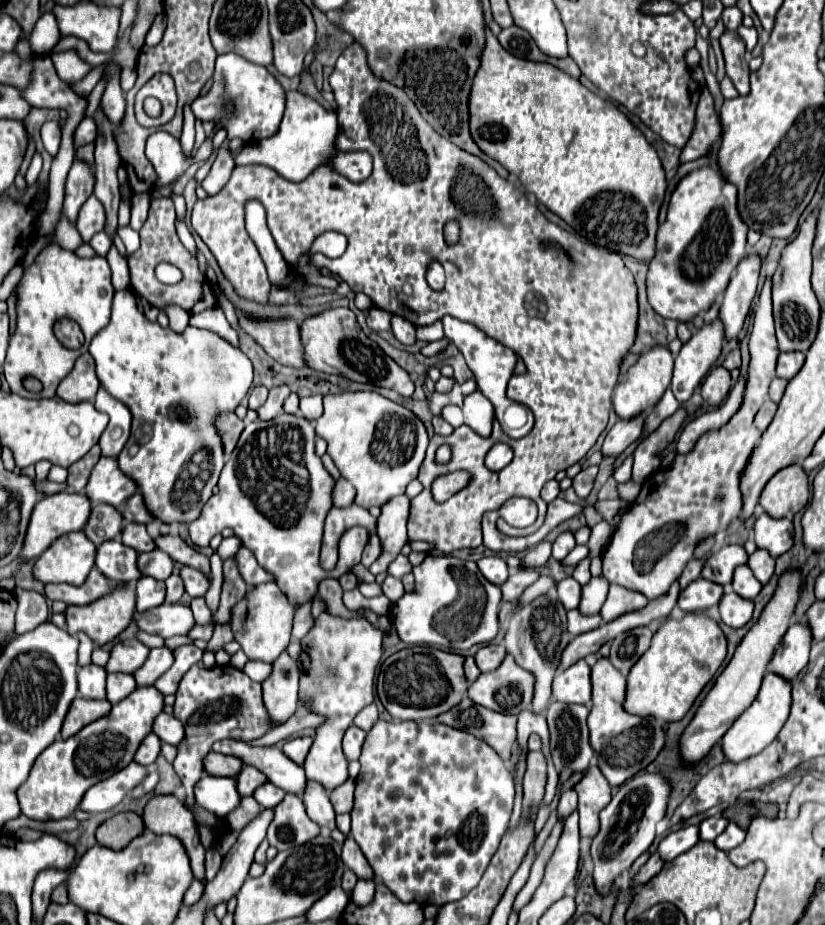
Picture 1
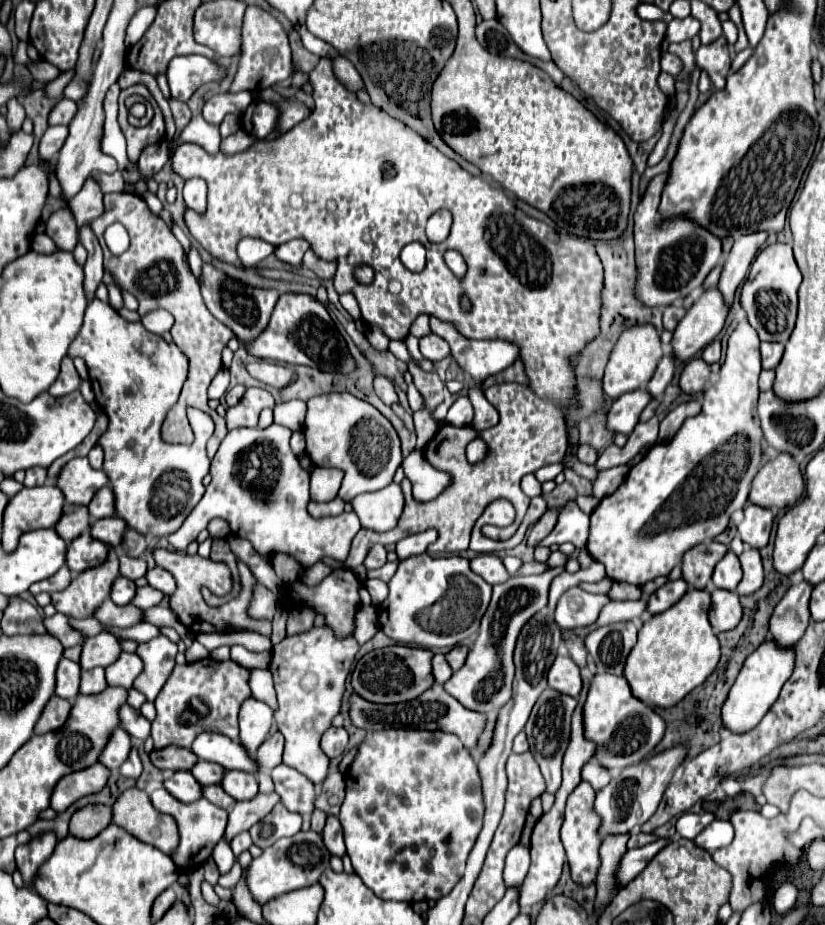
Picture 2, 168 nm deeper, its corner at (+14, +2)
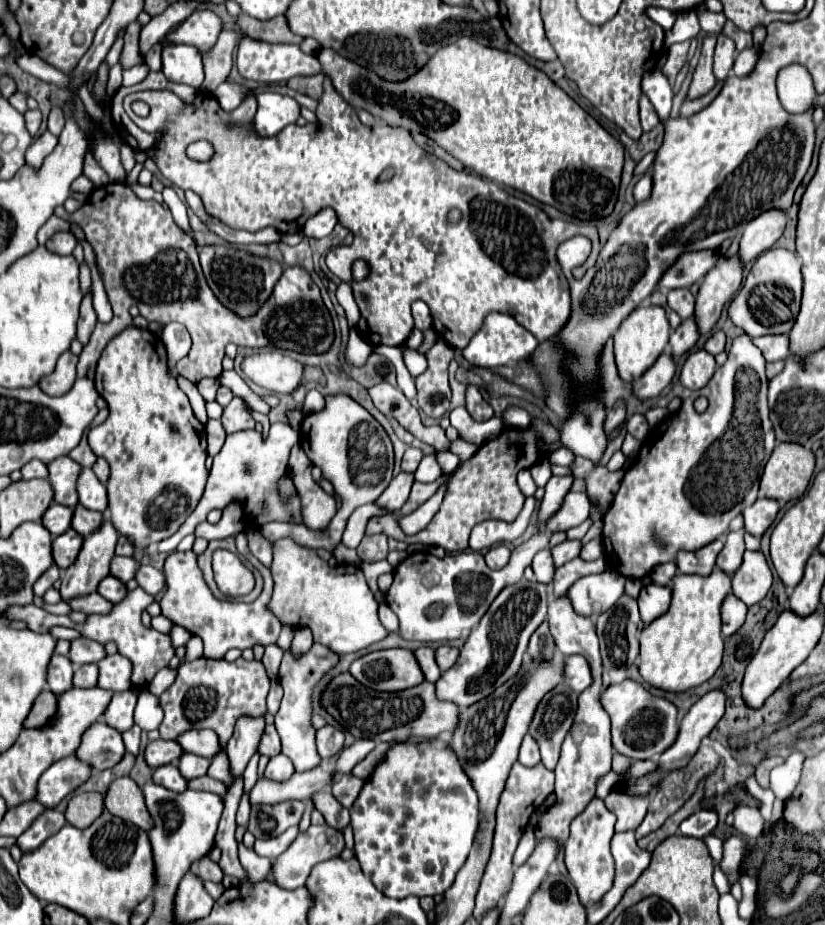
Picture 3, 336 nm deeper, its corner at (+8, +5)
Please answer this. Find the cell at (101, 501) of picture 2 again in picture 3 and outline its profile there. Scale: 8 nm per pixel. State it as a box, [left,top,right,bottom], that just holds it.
[77,469,107,511]

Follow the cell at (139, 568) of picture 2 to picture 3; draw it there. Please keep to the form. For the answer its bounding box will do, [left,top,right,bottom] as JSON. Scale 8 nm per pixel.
[109,557,137,583]

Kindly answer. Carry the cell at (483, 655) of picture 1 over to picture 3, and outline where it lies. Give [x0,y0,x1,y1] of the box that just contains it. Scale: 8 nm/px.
[435,645,459,671]

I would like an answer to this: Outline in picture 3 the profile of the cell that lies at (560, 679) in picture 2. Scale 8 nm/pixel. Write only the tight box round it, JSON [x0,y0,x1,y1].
[565,655,593,693]

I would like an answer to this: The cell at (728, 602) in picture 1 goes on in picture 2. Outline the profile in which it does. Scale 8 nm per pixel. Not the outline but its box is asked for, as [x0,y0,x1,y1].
[709,590,741,632]

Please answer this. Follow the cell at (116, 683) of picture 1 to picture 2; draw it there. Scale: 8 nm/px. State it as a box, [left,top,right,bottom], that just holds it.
[81,668,107,694]

